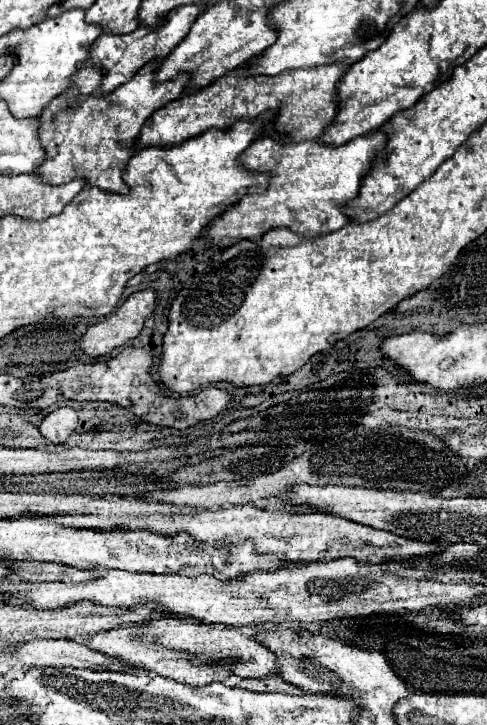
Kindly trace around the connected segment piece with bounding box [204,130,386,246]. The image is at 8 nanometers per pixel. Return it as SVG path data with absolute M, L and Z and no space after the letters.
M376 130L368 136L358 136L344 146L324 146L318 140L306 140L298 144L282 144L272 138L256 138L240 164L252 168L252 172L268 172L270 184L266 192L244 196L236 208L228 208L224 216L218 216L208 224L204 236L216 246L222 242L234 244L240 240L256 240L272 228L288 228L304 238L318 238L330 234L348 224L342 204L358 196L358 188L364 172L368 172L372 158L384 148L386 136Z

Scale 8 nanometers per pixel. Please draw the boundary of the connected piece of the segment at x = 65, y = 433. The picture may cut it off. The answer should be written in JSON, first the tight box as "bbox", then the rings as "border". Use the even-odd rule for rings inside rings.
{"bbox":[40,408,76,444],"border":[[[58,408],[50,412],[42,424],[40,424],[40,434],[46,440],[46,444],[66,444],[68,436],[76,430],[76,410],[72,408]]]}

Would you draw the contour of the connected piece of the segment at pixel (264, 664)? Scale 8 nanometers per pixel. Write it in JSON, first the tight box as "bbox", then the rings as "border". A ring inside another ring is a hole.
{"bbox":[86,618,278,686],"border":[[[160,618],[128,628],[104,630],[92,634],[86,646],[106,656],[120,658],[138,668],[138,672],[166,676],[192,686],[224,682],[232,674],[240,678],[266,678],[278,674],[276,656],[266,646],[242,636],[238,628],[200,624],[192,622],[192,618]]]}

